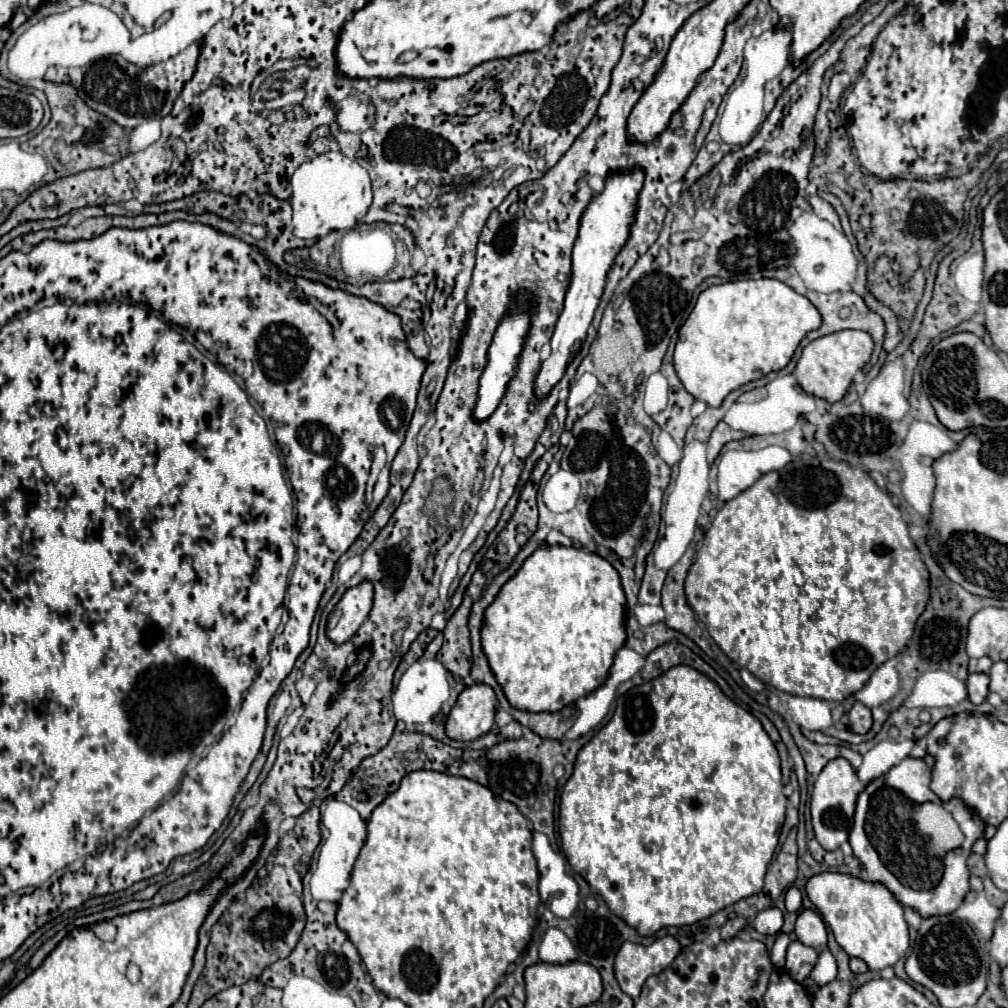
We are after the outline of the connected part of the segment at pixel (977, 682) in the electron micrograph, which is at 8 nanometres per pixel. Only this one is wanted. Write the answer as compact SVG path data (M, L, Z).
M970 674L966 680L968 698L972 704L982 704L988 694L988 674Z

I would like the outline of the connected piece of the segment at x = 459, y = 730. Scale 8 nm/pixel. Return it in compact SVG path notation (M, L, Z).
M474 684L460 692L446 718L446 736L452 740L476 740L494 728L496 696L486 684Z

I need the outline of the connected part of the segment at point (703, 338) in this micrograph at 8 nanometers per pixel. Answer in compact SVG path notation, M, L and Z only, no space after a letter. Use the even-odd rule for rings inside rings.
M776 278L734 280L710 286L698 294L694 310L678 330L678 342L673 354L674 369L684 388L696 400L706 402L708 406L720 406L722 400L742 384L758 380L762 374L770 374L772 370L782 370L790 362L800 340L820 324L822 320L820 312L816 312L816 306L808 304L804 296Z

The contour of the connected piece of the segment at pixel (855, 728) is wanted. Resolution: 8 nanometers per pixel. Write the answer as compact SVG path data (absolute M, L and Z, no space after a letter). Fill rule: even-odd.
M858 700L852 704L852 708L848 710L848 728L856 734L866 734L872 726L872 714L870 708L866 708L864 704L860 704Z

